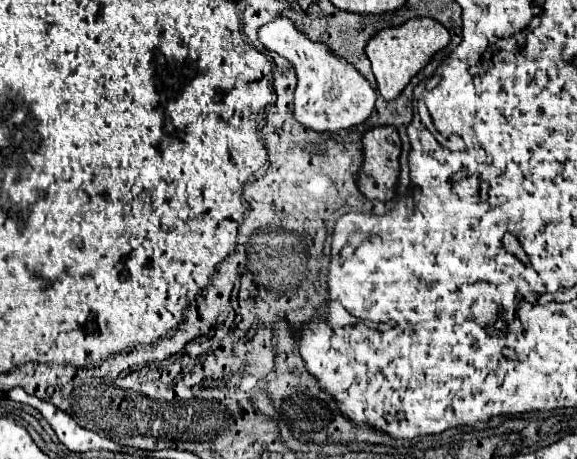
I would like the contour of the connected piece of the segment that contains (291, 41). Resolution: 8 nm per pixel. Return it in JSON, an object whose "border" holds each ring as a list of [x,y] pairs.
{"border":[[[276,18],[274,22],[262,26],[260,40],[268,50],[274,50],[294,64],[298,76],[298,86],[294,92],[294,118],[300,124],[318,132],[336,132],[351,129],[371,115],[376,92],[370,82],[366,82],[366,78],[350,62],[328,50],[326,44],[312,42],[286,18]]]}

